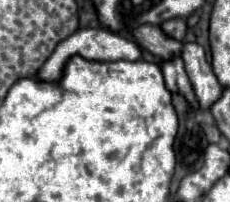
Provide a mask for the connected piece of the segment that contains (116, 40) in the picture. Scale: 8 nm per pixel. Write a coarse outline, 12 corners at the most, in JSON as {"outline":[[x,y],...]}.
{"outline":[[105,27],[79,29],[39,69],[61,79],[67,59],[137,61],[141,49]]}

